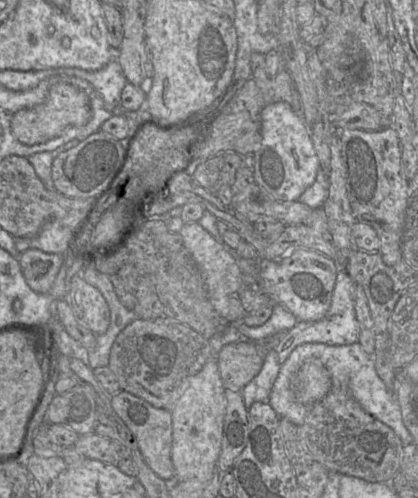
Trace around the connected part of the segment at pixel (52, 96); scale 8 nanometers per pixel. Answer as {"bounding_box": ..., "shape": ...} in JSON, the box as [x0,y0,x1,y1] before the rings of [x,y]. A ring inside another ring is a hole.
{"bounding_box":[11,83,91,146],"shape":[[[57,83],[50,87],[42,104],[16,112],[11,120],[11,129],[18,141],[32,146],[59,136],[70,126],[84,126],[90,118],[91,107],[87,92],[68,83]]]}

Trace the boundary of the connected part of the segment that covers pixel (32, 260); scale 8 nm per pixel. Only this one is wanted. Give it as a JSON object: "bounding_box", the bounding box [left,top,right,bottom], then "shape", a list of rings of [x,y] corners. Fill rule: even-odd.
{"bounding_box":[19,249,64,294],"shape":[[[28,249],[19,255],[19,264],[26,283],[38,294],[49,294],[56,275],[64,262],[61,254]]]}

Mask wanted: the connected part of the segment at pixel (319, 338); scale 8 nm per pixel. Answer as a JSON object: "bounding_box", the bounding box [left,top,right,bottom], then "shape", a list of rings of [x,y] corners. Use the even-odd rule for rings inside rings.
{"bounding_box":[275,270,359,365],"shape":[[[339,270],[332,295],[331,305],[326,315],[317,321],[299,321],[296,326],[286,331],[277,343],[275,351],[280,365],[282,365],[291,352],[304,343],[324,343],[327,345],[350,345],[359,342],[359,324],[355,315],[354,294],[356,283],[344,271]]]}

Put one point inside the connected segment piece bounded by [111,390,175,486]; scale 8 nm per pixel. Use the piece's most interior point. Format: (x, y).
(152, 427)

